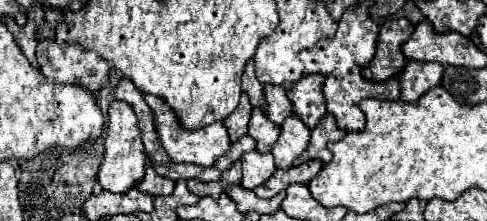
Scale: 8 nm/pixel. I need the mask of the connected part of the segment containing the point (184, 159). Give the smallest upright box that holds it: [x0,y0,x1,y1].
[143,93,229,167]

